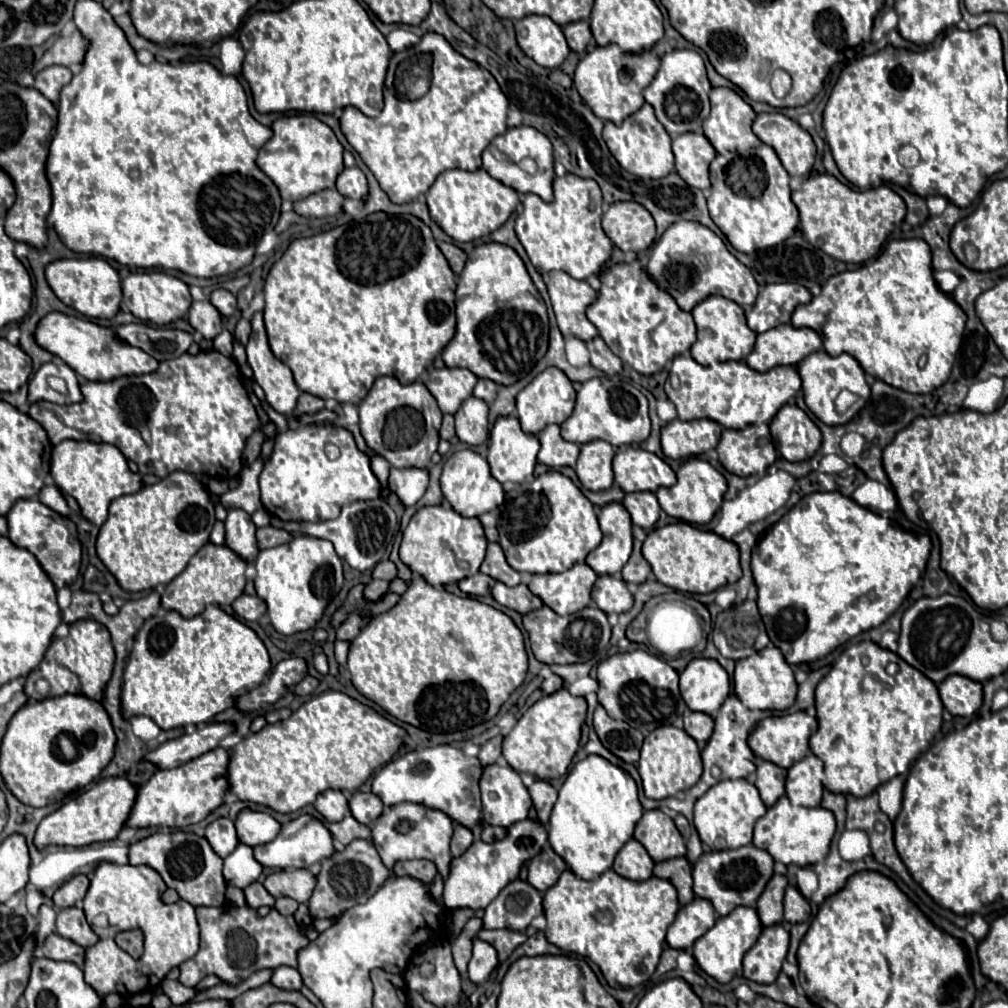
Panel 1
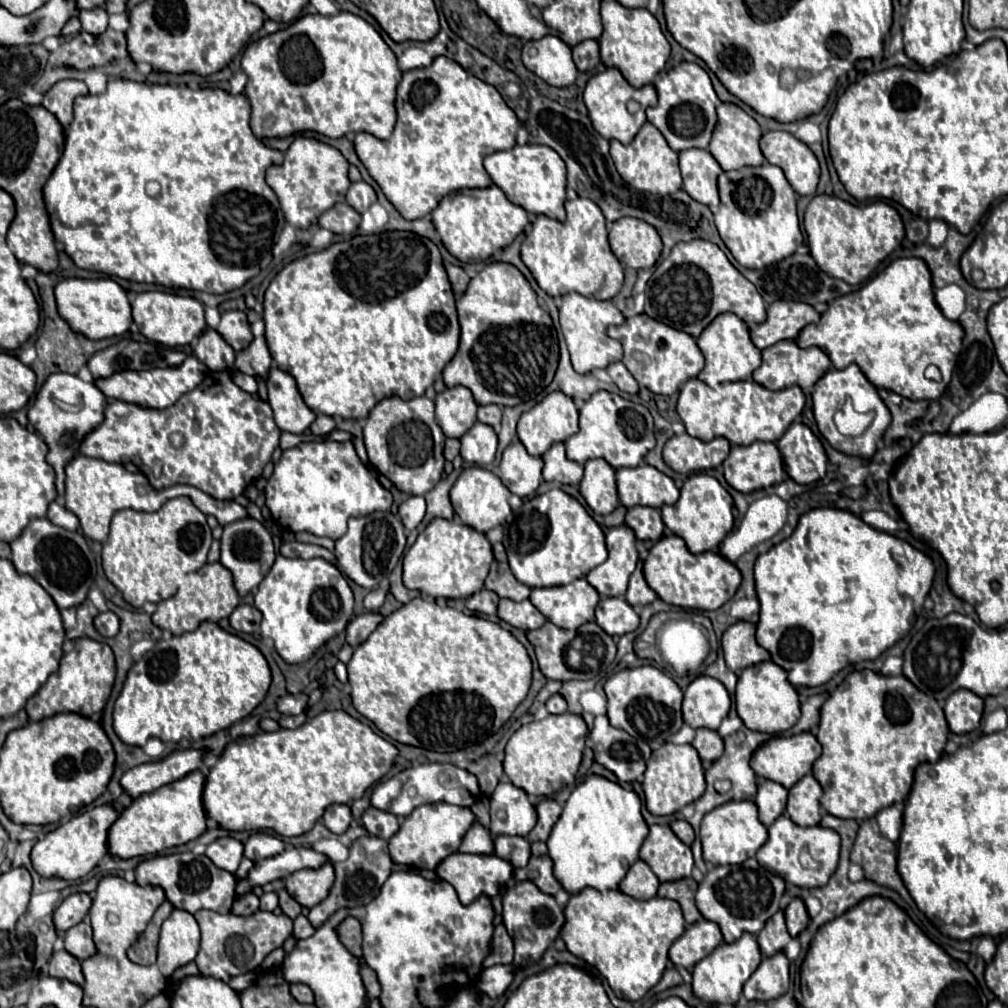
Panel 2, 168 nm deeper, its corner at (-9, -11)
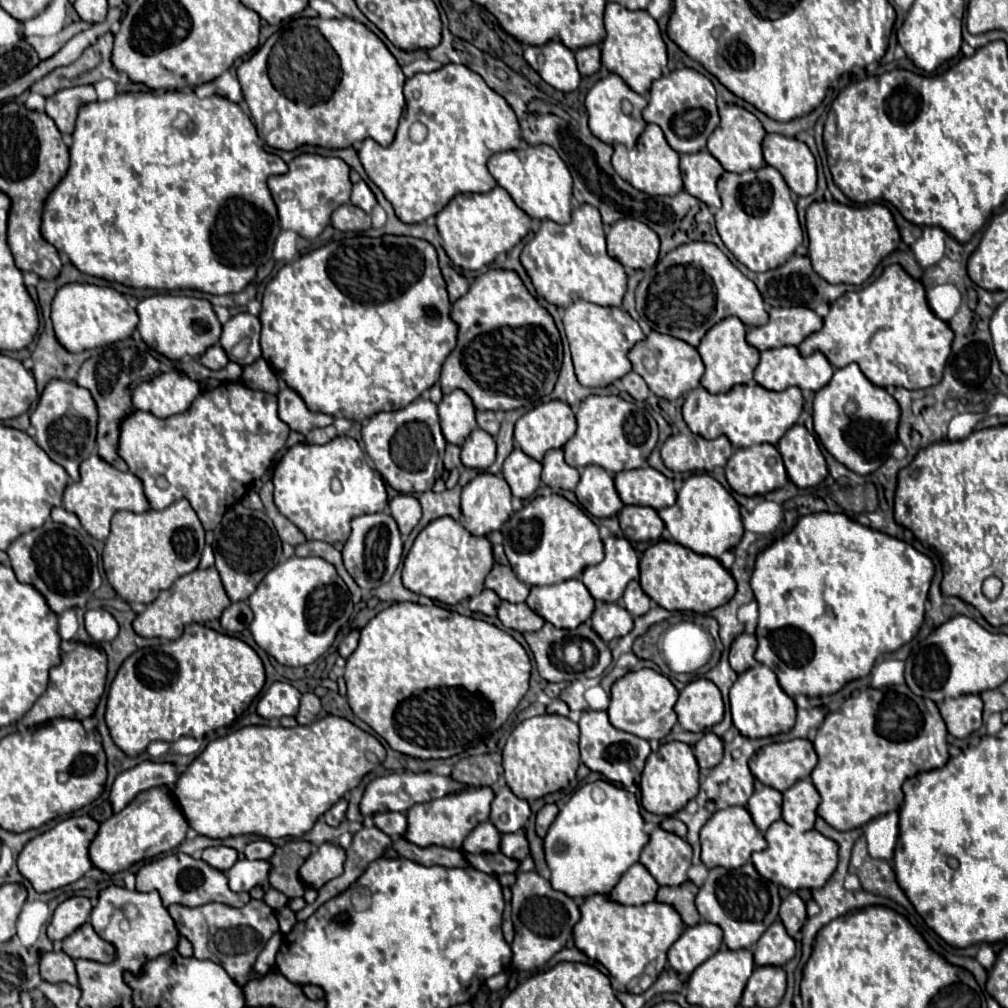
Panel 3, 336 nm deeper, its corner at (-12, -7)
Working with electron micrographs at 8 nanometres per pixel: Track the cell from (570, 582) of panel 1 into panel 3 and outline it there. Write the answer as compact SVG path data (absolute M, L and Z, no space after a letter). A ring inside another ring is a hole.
M579 579L551 587L531 587L525 603L545 621L569 631L587 621L595 609L595 599Z

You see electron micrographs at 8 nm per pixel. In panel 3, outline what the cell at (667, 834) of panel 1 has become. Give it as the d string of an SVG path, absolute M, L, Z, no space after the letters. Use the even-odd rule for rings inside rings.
M657 827L653 829L649 843L643 847L639 861L659 885L675 887L687 881L691 857L691 845L685 839Z

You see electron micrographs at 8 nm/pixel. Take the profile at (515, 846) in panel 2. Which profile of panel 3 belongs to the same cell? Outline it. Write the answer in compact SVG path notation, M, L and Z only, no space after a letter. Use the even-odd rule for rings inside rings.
M517 831L517 833L509 833L509 835L503 835L501 837L501 851L511 857L511 859L517 859L517 861L523 861L527 855L529 855L529 843L527 843L527 837L523 831Z

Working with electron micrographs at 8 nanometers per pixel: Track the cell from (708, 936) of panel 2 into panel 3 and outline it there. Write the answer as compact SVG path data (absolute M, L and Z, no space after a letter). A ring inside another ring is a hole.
M707 921L687 927L669 949L669 965L677 973L691 973L721 947L721 935L719 925Z

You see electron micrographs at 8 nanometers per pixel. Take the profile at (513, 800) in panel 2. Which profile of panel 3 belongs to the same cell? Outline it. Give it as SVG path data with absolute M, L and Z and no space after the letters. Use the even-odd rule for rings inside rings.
M507 785L495 791L489 819L501 833L519 831L529 821L529 817L531 817L529 803L517 797Z

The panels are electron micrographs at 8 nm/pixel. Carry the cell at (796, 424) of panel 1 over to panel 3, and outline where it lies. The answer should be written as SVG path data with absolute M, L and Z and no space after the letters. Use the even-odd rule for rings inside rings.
M793 425L777 443L789 479L797 487L815 487L827 477L827 463L817 439L803 427Z

